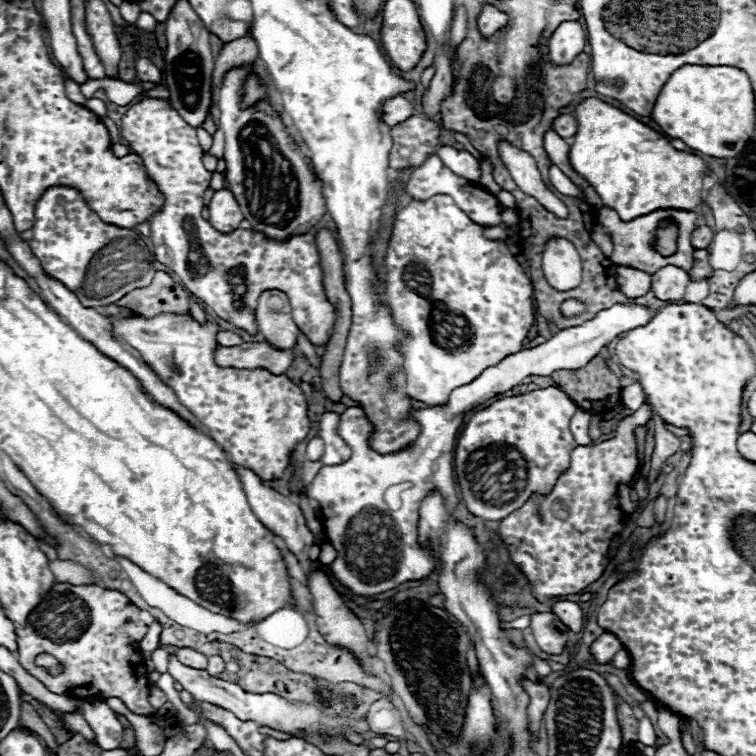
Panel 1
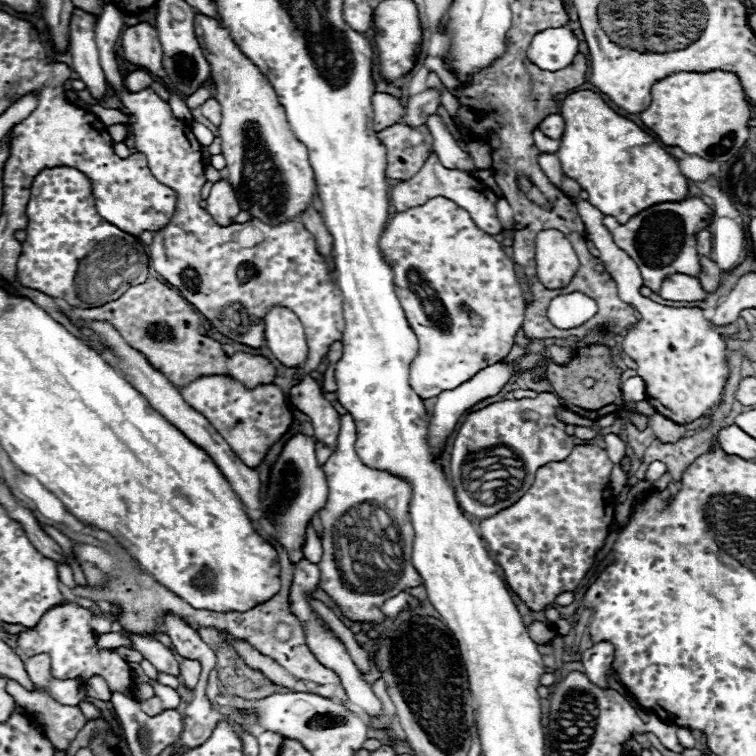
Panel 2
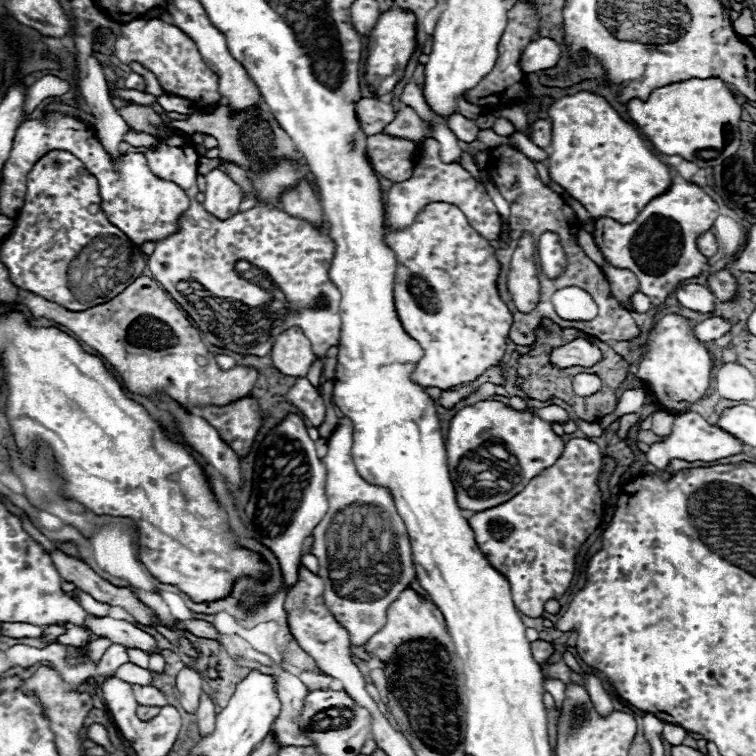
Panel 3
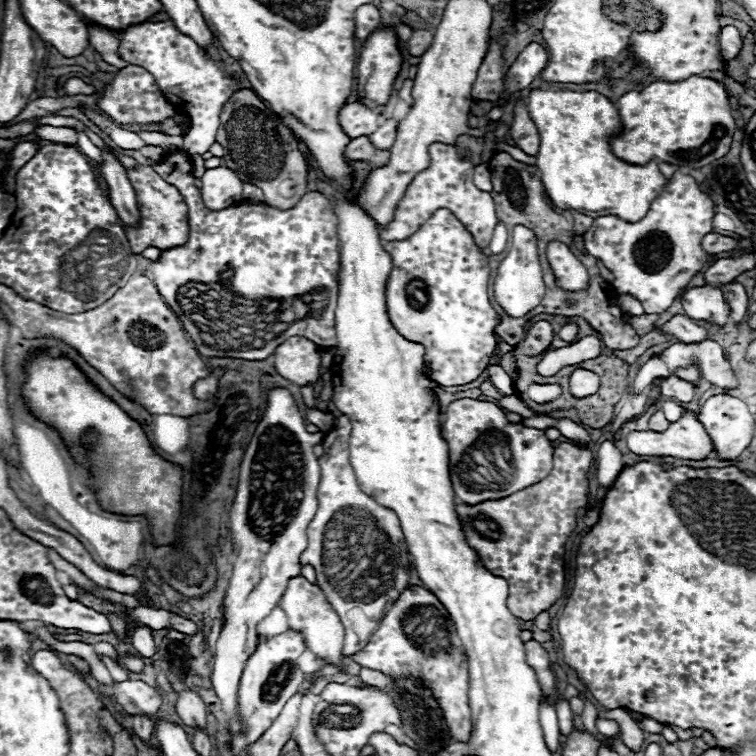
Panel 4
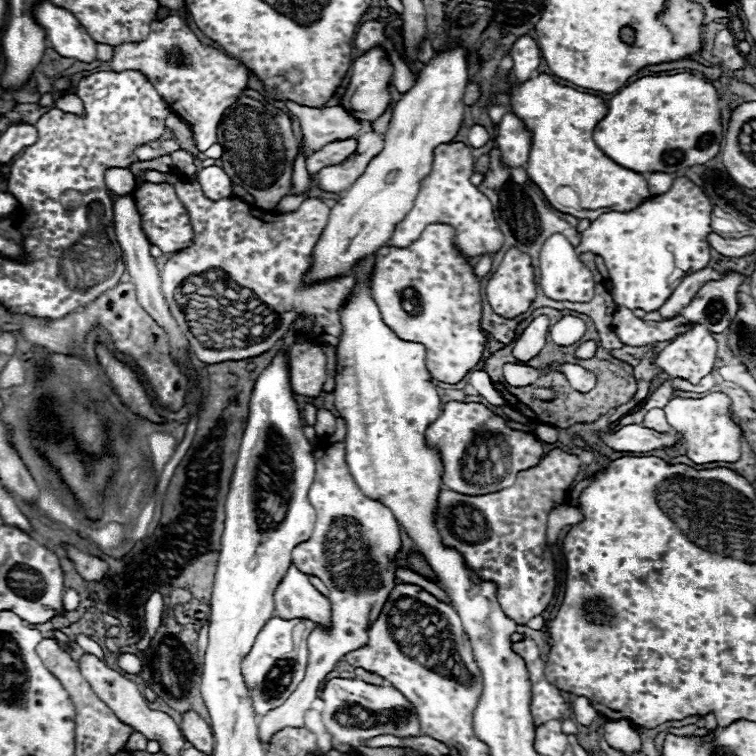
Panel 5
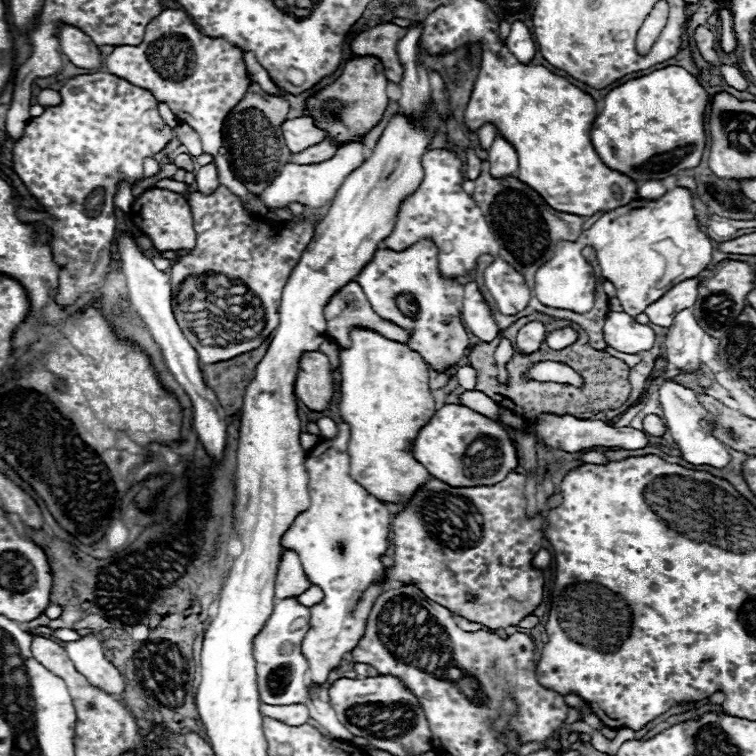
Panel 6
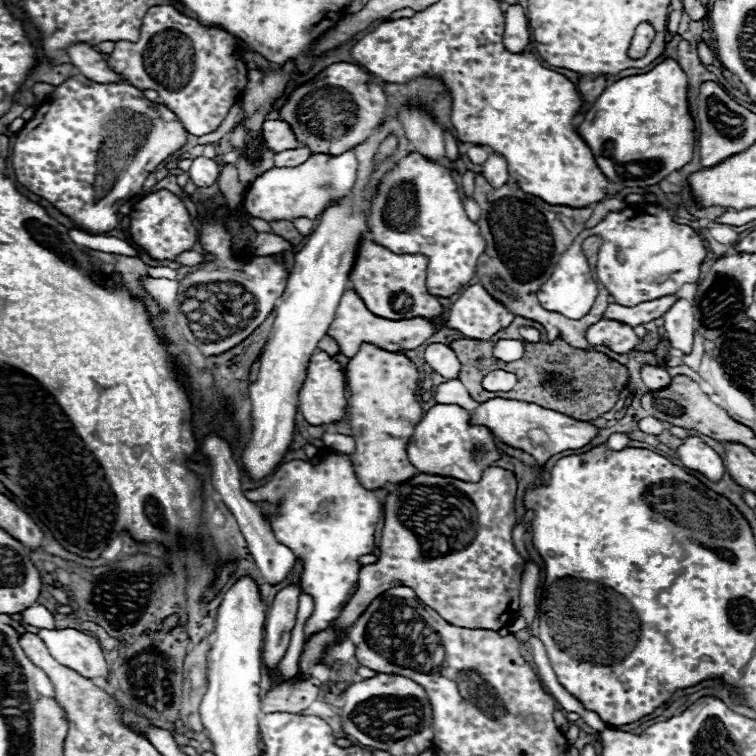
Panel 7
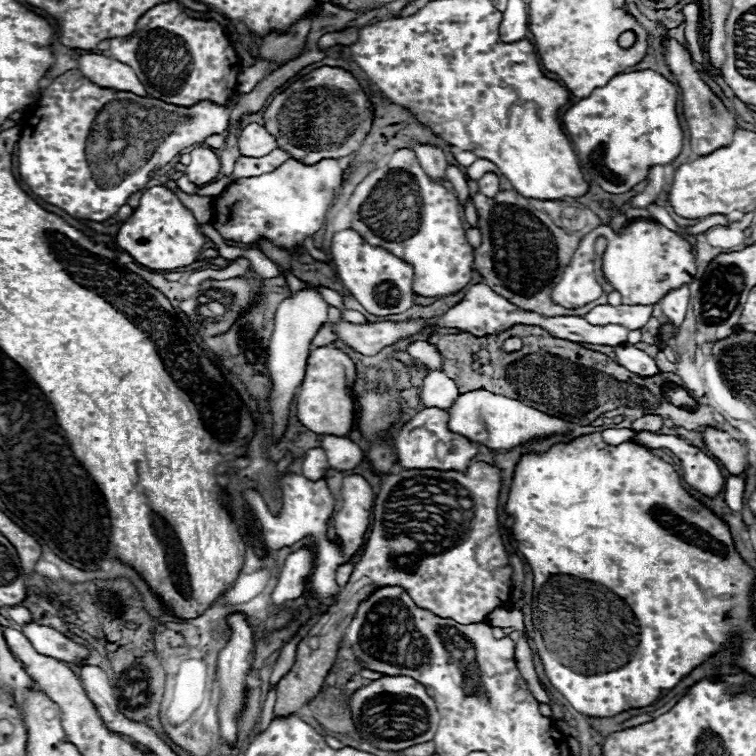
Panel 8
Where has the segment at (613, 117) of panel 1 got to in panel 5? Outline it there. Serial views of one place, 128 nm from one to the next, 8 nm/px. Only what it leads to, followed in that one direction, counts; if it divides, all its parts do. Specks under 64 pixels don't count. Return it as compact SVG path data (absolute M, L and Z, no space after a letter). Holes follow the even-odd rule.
M548 74L530 78L524 84L512 84L512 90L514 90L514 94L510 98L510 106L512 106L514 114L518 118L522 118L526 128L532 132L532 150L530 150L530 158L526 162L526 172L528 172L530 180L544 192L550 206L554 206L556 210L560 210L564 214L572 214L576 218L596 220L600 214L612 212L612 210L630 212L634 208L638 208L644 200L650 198L646 178L640 172L632 172L632 170L616 164L614 160L610 160L594 142L594 128L608 114L608 106L600 96L592 96L592 94L584 94L584 92L578 92L568 86L560 86ZM562 186L568 186L576 192L578 202L580 202L576 208L562 206L556 200L556 190Z

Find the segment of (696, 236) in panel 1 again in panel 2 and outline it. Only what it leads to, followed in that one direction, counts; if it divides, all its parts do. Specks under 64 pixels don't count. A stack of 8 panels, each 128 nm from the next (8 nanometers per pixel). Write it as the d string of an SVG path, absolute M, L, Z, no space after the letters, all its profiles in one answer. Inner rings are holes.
M702 230L702 232L698 232L696 242L698 242L700 256L710 256L710 252L712 252L712 234L708 230Z

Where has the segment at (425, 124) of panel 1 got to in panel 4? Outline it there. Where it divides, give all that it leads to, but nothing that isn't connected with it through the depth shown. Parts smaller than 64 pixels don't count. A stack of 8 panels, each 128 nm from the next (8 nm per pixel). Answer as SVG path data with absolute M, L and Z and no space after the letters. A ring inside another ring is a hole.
M366 136L354 138L346 146L344 154L348 160L362 160L362 162L368 162L374 166L384 166L390 160L390 150L376 150Z

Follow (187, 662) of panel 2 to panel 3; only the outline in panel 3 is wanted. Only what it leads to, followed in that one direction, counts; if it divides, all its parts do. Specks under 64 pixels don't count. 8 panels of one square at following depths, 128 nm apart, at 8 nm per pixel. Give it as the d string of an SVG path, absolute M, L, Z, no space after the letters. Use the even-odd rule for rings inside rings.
M182 668L178 672L178 678L176 678L176 690L178 690L178 698L184 706L184 710L196 712L198 702L200 702L200 694L202 694L200 674L192 668Z

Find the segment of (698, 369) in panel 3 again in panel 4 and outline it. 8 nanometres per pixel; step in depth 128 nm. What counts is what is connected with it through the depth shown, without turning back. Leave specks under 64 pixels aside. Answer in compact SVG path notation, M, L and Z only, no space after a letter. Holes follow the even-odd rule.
M690 364L688 368L678 368L676 372L672 372L672 376L678 376L680 380L686 380L686 382L690 382L694 386L700 384L700 370L698 370L696 364Z

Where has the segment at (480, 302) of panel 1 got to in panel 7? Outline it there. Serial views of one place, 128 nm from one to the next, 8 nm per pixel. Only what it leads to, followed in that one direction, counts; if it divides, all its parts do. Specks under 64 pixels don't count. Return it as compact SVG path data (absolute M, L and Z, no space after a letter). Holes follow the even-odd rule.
M364 238L350 274L350 282L358 296L364 300L366 308L380 318L426 318L430 322L438 322L444 316L444 306L426 288L426 268L428 258L422 254L394 254L388 248Z

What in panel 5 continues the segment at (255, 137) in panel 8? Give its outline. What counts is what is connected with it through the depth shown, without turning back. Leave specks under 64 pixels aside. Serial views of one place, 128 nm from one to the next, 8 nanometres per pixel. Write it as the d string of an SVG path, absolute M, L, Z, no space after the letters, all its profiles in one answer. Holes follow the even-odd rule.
M290 101L284 104L300 120L306 150L318 150L320 146L330 144L332 140L352 138L366 126L342 106L318 110L318 108L308 108ZM298 154L298 158L296 158L296 162L294 162L294 194L298 194L298 192L302 192L302 190L306 190L308 188L308 170L306 170L306 166L304 166L304 158L306 156L302 156L302 154Z

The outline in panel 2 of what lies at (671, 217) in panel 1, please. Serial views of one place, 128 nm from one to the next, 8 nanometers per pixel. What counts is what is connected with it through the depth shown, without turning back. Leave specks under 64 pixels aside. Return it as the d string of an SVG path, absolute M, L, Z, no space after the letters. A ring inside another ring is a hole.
M688 196L682 202L664 202L656 204L648 210L642 210L636 214L632 220L626 224L618 224L614 216L604 216L604 226L608 226L616 246L624 250L640 268L644 286L648 286L652 292L660 290L660 284L668 274L688 274L688 276L698 276L700 274L700 254L696 252L696 234L700 230L706 230L714 218L714 208L702 202L702 198ZM650 232L654 238L654 244L658 246L656 252L662 252L668 258L650 262Z

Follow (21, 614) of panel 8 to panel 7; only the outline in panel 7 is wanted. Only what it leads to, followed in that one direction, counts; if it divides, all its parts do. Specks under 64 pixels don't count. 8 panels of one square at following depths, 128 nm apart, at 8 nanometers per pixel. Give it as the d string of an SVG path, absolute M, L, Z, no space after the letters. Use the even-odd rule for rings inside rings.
M36 604L36 606L30 606L28 610L22 612L22 618L26 624L30 626L36 626L36 628L46 628L46 630L55 629L55 620L50 610L46 610L42 604Z

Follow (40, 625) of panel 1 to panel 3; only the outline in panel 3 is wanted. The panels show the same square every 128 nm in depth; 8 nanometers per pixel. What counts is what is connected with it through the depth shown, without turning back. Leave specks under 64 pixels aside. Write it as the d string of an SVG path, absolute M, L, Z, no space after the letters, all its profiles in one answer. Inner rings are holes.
M52 624L52 626L46 626L42 636L40 636L40 640L46 642L46 644L54 644L54 642L58 642L58 636L68 632L68 626L70 624Z

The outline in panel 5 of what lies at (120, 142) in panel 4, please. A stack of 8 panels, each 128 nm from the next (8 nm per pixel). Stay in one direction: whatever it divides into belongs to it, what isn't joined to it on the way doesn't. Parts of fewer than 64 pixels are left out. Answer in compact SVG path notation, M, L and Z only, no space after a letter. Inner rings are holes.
M142 144L142 146L136 146L136 148L134 148L134 154L136 154L140 160L150 160L150 158L162 156L162 150L160 150L160 148L152 148L152 146L148 146L148 144Z

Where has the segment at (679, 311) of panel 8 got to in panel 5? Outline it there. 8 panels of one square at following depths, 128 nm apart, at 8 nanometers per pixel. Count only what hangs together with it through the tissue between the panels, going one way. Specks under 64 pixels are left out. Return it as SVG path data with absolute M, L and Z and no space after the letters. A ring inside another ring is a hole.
M692 324L694 328L684 336L674 338L652 362L660 372L672 378L684 378L698 384L706 374L716 368L718 344L702 324Z

